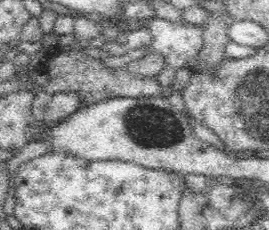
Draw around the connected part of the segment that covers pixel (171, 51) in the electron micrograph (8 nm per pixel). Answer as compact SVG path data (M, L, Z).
M158 17L151 19L151 21L146 24L146 26L147 26L147 28L150 31L151 36L152 36L152 43L150 44L151 45L151 53L149 53L148 55L161 55L165 61L165 66L169 66L169 68L174 70L175 73L177 72L177 70L183 69L183 68L187 68L187 69L191 70L191 68L187 66L189 60L191 60L193 57L198 55L199 51L202 49L202 27L201 26L197 26L195 24L187 24L185 22L172 22L172 21L167 20L167 19L158 18Z

